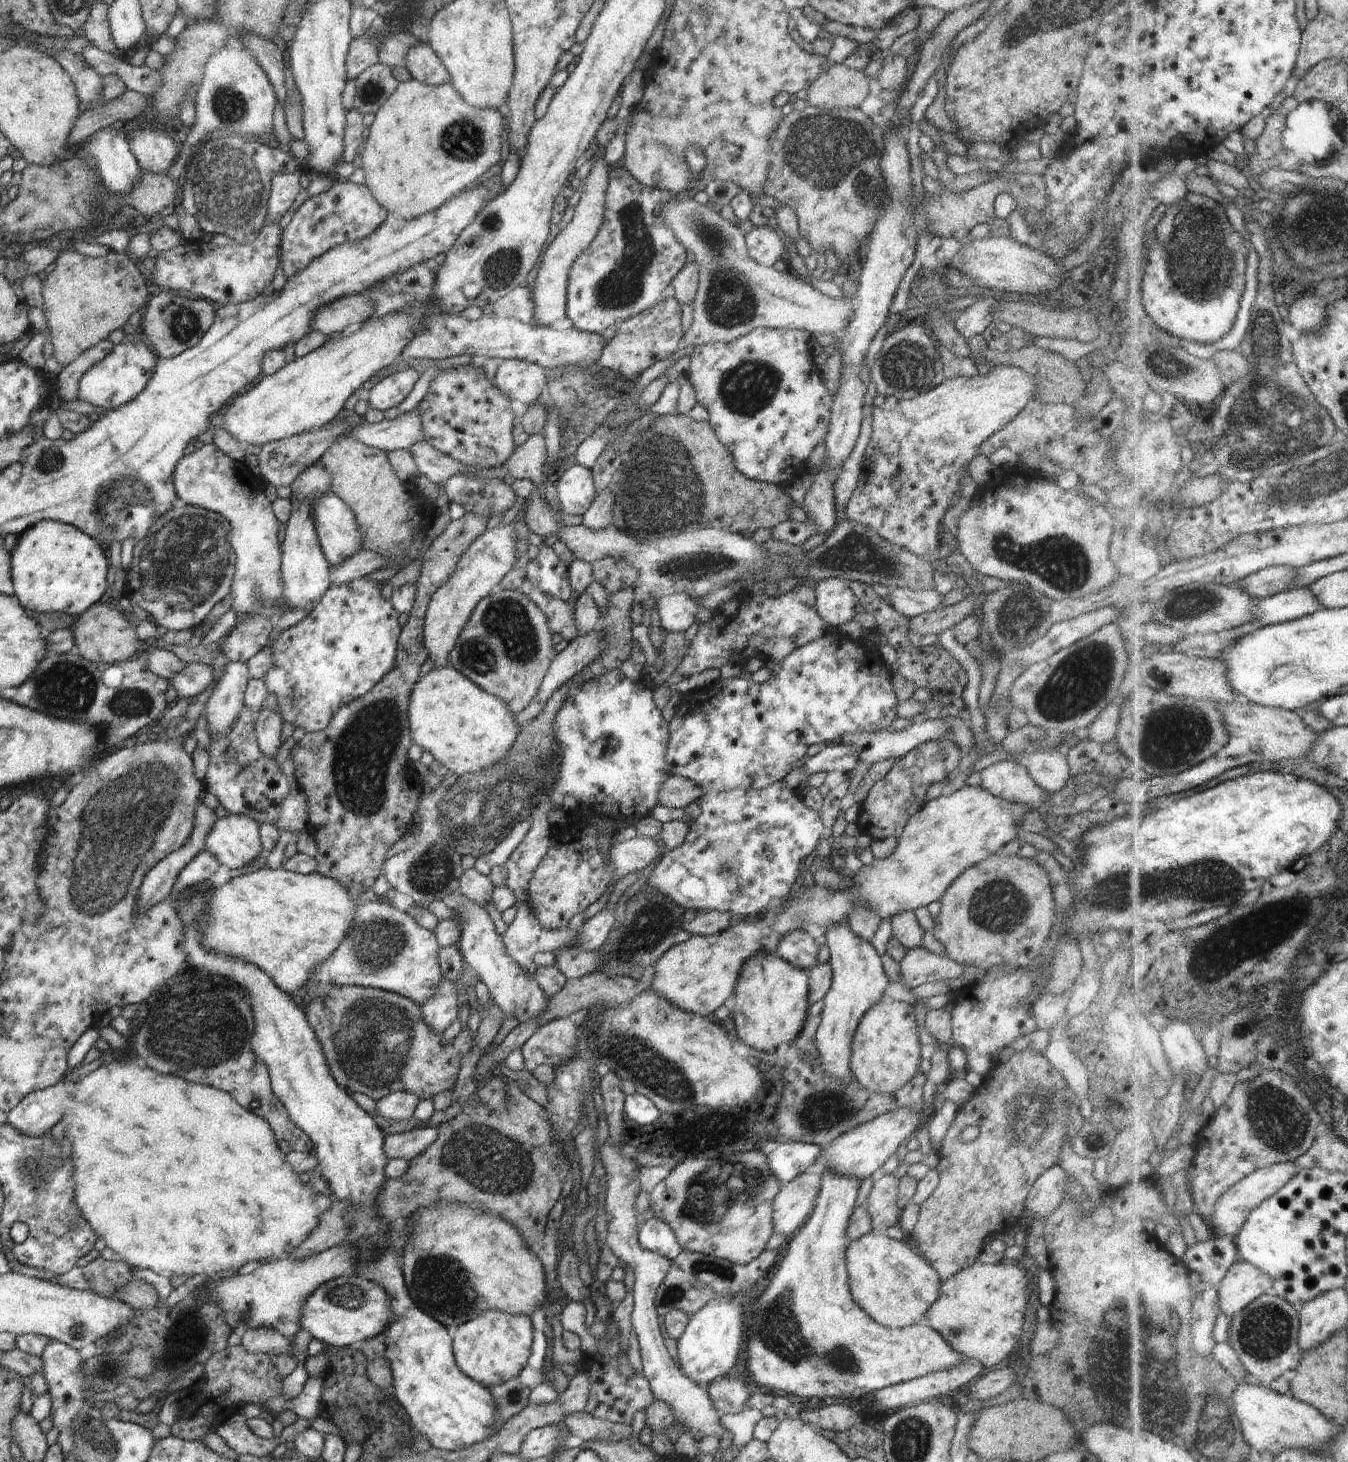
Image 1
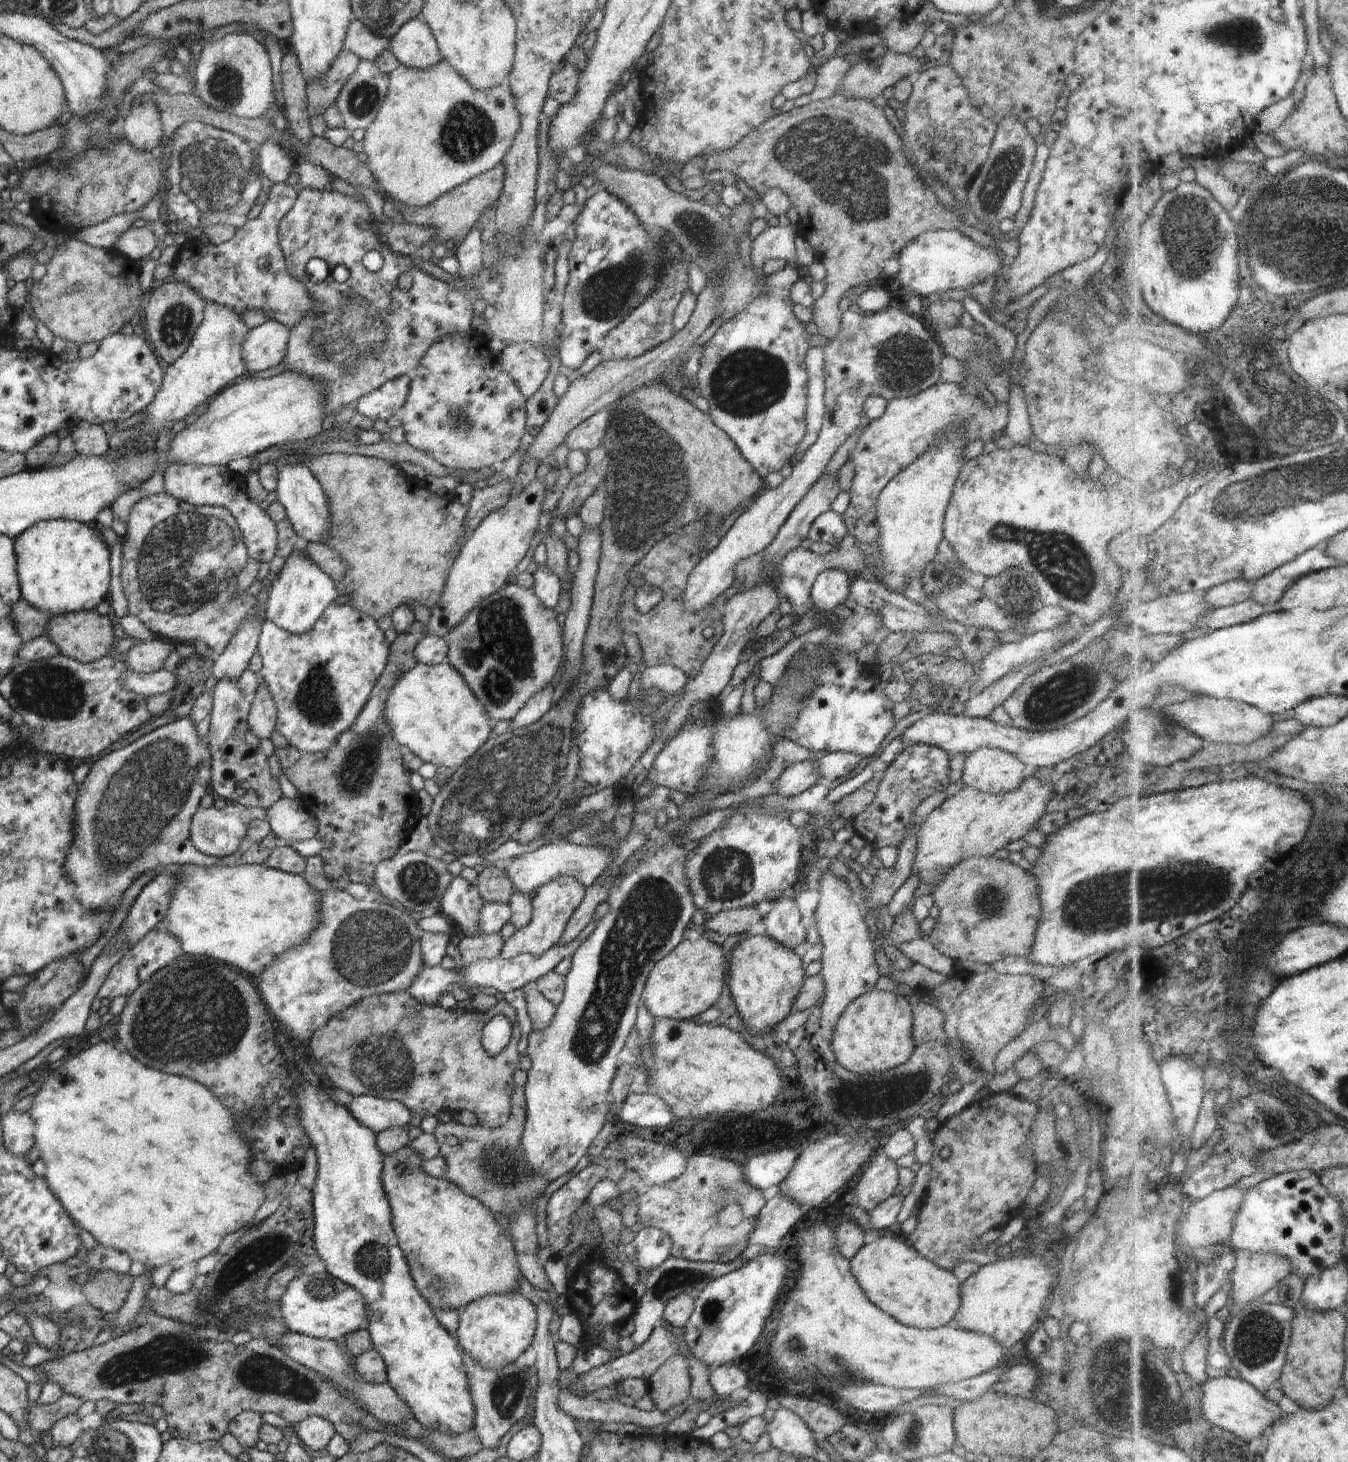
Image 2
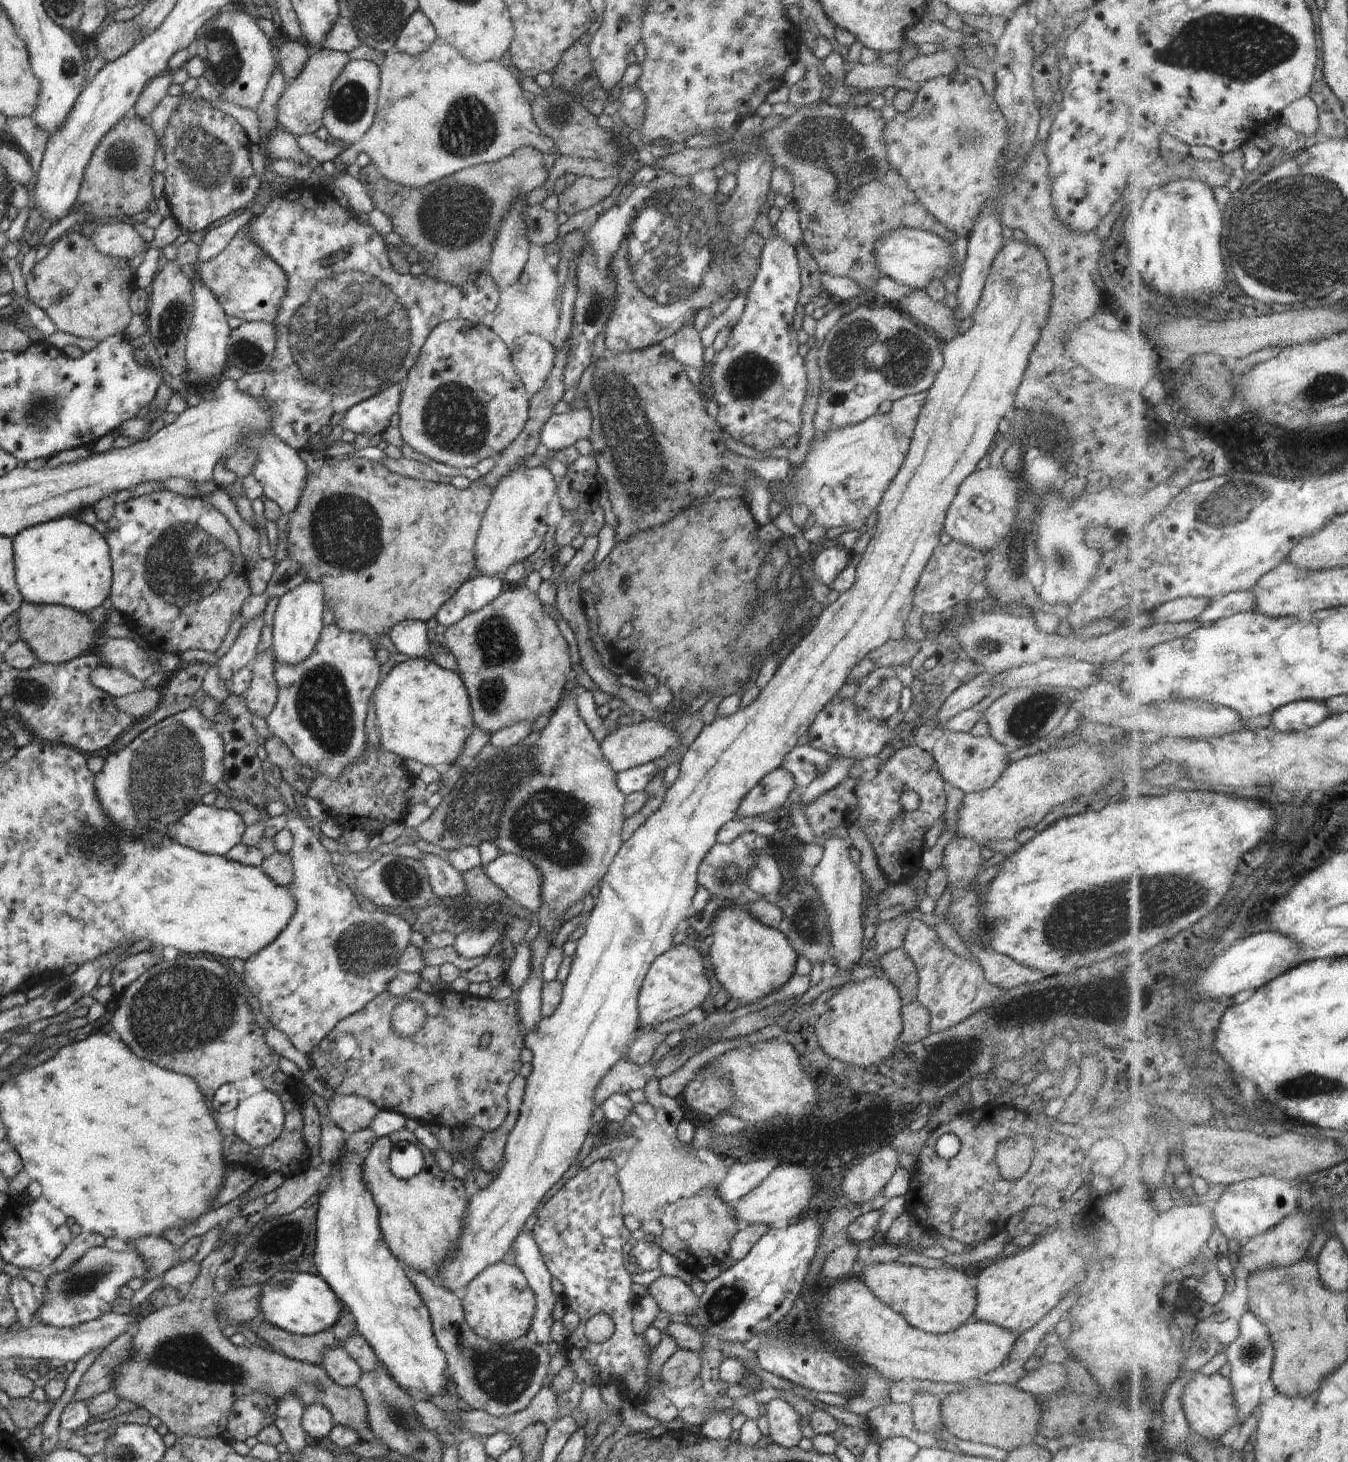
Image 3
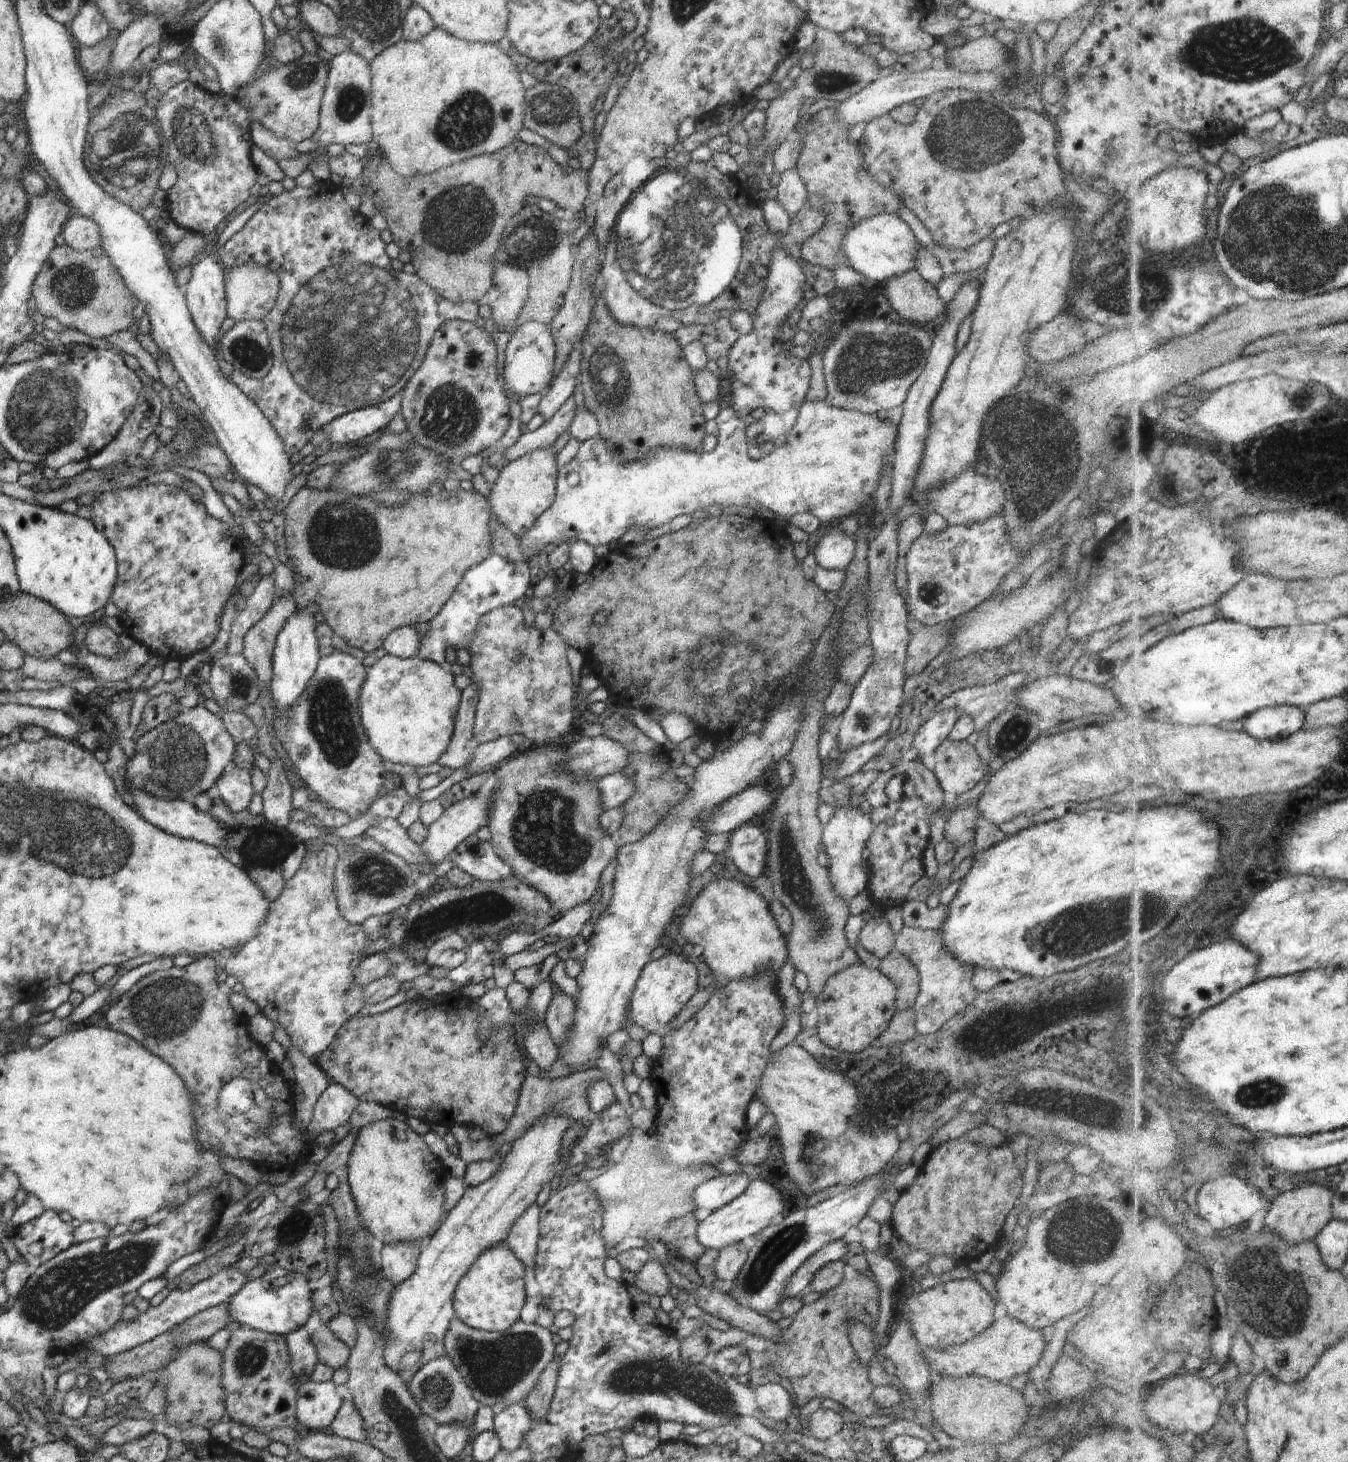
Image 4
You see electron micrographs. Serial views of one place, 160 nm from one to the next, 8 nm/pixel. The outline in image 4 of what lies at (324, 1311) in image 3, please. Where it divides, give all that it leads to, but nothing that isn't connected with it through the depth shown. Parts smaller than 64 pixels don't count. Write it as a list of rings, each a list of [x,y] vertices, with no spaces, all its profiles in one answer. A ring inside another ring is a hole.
[[[276,1267],[252,1282],[246,1283],[241,1289],[229,1298],[226,1303],[232,1320],[240,1322],[242,1326],[253,1328],[257,1331],[266,1331],[276,1335],[287,1335],[303,1327],[312,1312],[314,1312],[313,1290],[308,1285],[309,1279],[303,1274],[287,1271]],[[277,1278],[286,1278],[286,1284],[280,1288],[265,1290],[264,1282],[272,1282]]]

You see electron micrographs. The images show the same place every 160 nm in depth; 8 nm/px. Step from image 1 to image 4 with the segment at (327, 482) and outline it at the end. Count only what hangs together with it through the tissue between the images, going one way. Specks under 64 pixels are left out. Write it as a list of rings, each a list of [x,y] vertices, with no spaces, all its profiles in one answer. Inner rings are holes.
[[[308,609],[294,611],[285,620],[284,626],[276,636],[273,650],[273,677],[271,682],[271,696],[273,705],[278,711],[287,711],[304,692],[306,683],[316,672],[319,661],[319,644],[316,636],[318,622]]]

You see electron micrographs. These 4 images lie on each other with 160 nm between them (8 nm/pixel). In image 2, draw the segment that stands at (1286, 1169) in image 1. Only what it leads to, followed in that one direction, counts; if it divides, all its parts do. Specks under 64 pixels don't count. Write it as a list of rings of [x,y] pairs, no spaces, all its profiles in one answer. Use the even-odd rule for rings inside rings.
[[[1232,1186],[1218,1190],[1206,1199],[1193,1202],[1190,1210],[1182,1216],[1179,1223],[1178,1238],[1180,1241],[1188,1248],[1209,1248],[1212,1244],[1228,1244],[1246,1194],[1248,1194],[1246,1188]]]

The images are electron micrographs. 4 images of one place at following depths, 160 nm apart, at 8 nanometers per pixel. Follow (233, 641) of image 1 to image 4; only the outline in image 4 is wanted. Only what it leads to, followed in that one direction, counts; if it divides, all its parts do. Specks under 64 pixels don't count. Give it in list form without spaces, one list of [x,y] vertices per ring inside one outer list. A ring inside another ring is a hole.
[[[148,485],[142,489],[131,489],[122,487],[115,492],[107,491],[102,493],[93,504],[92,522],[95,527],[105,536],[105,539],[115,548],[115,557],[117,562],[117,583],[114,585],[113,593],[110,595],[112,601],[118,610],[120,610],[117,619],[119,620],[123,632],[130,635],[136,643],[143,644],[150,654],[164,656],[165,659],[178,660],[183,662],[188,654],[206,650],[211,646],[218,634],[220,628],[221,616],[226,602],[231,598],[232,590],[238,582],[238,573],[244,566],[243,542],[235,536],[228,524],[212,517],[207,511],[204,503],[196,502],[190,498],[182,489],[174,485]]]

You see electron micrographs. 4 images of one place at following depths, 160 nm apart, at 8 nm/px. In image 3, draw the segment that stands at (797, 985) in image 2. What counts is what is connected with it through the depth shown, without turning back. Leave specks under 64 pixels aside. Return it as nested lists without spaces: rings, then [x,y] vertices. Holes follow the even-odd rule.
[[[732,903],[716,911],[710,923],[712,942],[708,956],[718,981],[739,1005],[756,1004],[768,994],[780,990],[795,976],[798,955],[794,952],[786,935],[777,929],[764,926],[754,920],[743,907]]]

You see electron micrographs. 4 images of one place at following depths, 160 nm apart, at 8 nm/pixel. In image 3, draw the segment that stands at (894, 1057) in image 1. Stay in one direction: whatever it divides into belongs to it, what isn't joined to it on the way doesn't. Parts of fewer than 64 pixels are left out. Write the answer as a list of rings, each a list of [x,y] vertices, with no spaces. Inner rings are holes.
[[[874,974],[865,980],[857,980],[840,986],[840,989],[821,1008],[818,1023],[815,1027],[817,1042],[822,1051],[844,1064],[868,1068],[874,1064],[880,1064],[882,1060],[890,1058],[894,1048],[898,1049],[898,1036],[902,1032],[902,1009],[899,993],[891,982],[885,978],[878,978]]]

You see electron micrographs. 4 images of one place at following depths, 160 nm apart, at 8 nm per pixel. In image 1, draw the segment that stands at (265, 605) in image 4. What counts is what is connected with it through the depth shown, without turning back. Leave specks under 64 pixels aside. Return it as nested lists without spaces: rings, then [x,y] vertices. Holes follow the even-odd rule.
[[[243,705],[236,724],[228,736],[210,738],[210,764],[203,782],[205,793],[216,795],[220,804],[229,814],[248,814],[259,824],[272,824],[276,827],[280,804],[288,796],[288,780],[284,777],[277,762],[262,754],[255,740],[257,715]]]

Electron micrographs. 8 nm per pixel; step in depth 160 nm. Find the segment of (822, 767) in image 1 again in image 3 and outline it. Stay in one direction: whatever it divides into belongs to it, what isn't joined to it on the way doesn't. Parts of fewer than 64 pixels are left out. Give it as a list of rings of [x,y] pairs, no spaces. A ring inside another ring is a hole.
[[[780,766],[774,772],[764,776],[764,779],[744,796],[738,806],[735,820],[756,818],[772,811],[778,812],[789,801],[788,797],[794,788],[798,787],[794,784],[790,772]]]

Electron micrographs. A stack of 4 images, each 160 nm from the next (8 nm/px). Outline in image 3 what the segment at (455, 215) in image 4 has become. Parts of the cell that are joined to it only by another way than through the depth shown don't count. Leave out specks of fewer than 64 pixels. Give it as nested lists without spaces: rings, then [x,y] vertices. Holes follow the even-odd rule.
[[[522,147],[497,162],[466,168],[444,180],[426,184],[424,188],[403,188],[400,184],[384,178],[373,163],[363,168],[353,168],[352,172],[374,201],[374,208],[384,212],[391,220],[394,226],[393,232],[402,238],[403,243],[409,244],[412,250],[422,256],[419,264],[423,273],[450,286],[462,286],[464,282],[489,272],[496,232],[500,220],[510,210],[512,200],[518,200],[522,194],[527,196],[536,187],[547,186],[550,170],[546,169],[544,157],[542,152],[534,148]],[[588,176],[572,177],[569,183],[562,193],[556,195],[560,210],[573,219],[581,211],[587,212],[588,208],[592,209],[592,206],[610,196],[619,184],[615,177],[595,180]]]

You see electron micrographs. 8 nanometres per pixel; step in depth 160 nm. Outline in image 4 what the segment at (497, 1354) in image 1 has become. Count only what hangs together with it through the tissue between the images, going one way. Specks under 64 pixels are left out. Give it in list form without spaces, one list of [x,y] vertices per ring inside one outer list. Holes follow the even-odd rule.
[[[504,1243],[484,1251],[457,1284],[453,1294],[455,1317],[481,1331],[508,1330],[521,1319],[521,1310],[527,1299],[524,1269],[518,1257]]]

